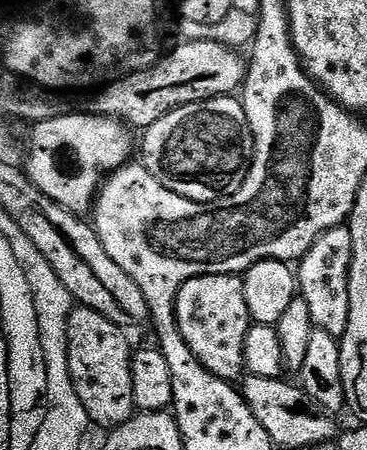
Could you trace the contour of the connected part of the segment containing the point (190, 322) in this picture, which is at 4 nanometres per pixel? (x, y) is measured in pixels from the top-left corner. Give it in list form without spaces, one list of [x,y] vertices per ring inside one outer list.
[[[202,275],[181,285],[175,302],[175,316],[181,337],[193,349],[193,357],[213,373],[228,381],[239,381],[245,375],[245,337],[253,325],[245,301],[245,285],[237,275]]]

